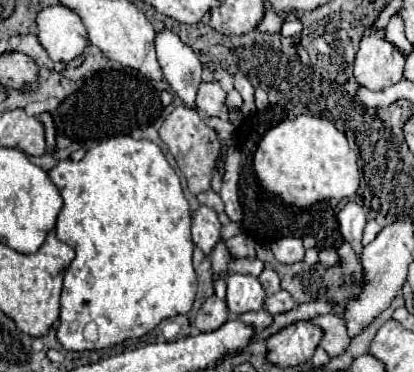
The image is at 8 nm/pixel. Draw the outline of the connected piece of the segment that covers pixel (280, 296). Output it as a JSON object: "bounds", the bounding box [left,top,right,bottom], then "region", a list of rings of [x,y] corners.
{"bounds":[264,291,294,315],"region":[[[278,291],[274,295],[270,295],[266,301],[264,301],[264,309],[270,313],[270,315],[276,315],[276,313],[286,313],[294,307],[294,299],[290,297],[288,291]]]}

